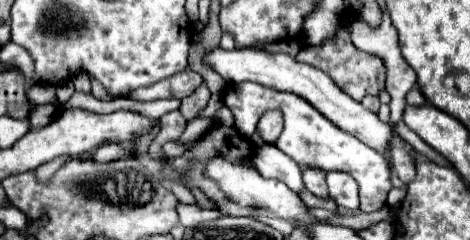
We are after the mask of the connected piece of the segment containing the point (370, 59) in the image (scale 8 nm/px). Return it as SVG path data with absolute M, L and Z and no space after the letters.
M348 22L342 24L336 40L330 40L330 42L324 42L322 46L308 46L304 50L300 50L300 54L296 56L296 60L300 62L306 62L310 66L316 66L320 68L322 72L326 72L338 88L342 88L348 96L352 96L354 100L362 100L366 94L378 94L380 90L384 90L384 78L386 78L386 68L384 68L384 62L374 56L374 54L368 54L368 52L360 52L352 40L350 40L350 26Z

